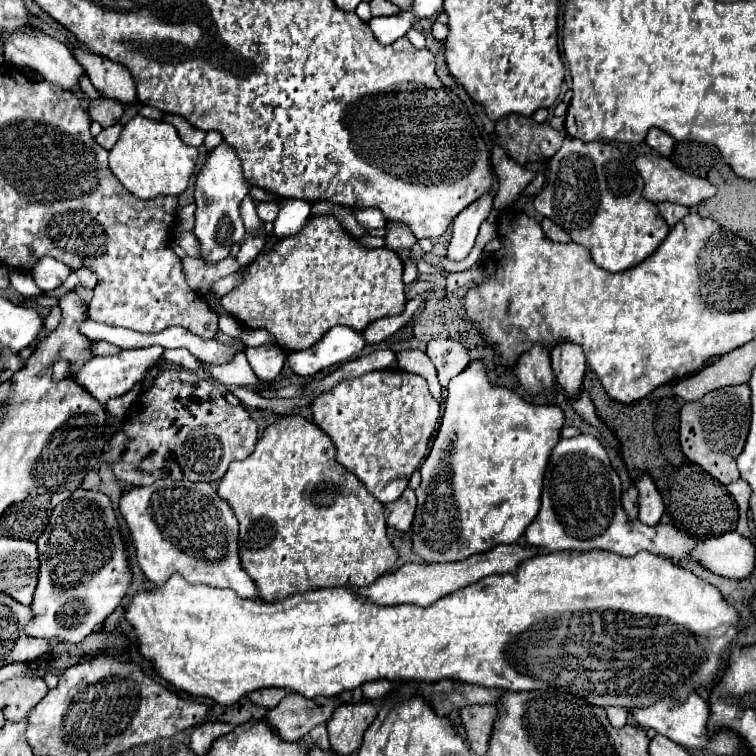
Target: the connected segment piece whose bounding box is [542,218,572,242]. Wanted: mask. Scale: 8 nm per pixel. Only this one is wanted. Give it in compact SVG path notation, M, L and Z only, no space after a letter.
M548 218L542 220L542 228L544 228L544 234L546 234L550 240L554 240L554 242L570 242L570 240L572 240L562 228L558 228L558 226L556 226L552 220L548 220Z

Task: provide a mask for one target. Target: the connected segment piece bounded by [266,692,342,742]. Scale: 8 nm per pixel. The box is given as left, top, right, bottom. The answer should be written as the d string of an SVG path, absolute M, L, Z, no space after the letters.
M288 694L274 710L268 712L266 722L288 742L308 736L308 732L326 722L332 712L342 704L340 698L304 698L300 694Z

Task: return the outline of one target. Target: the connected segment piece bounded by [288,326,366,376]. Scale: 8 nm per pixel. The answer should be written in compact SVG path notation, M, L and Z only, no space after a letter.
M334 326L314 346L300 352L292 352L288 356L288 364L298 376L316 376L318 372L334 364L358 356L364 350L364 346L366 342L362 334L352 332L352 328L346 326Z

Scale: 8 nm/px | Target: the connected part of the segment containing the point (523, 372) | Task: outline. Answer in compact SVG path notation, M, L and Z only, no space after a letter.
M536 344L530 352L520 356L520 362L516 364L516 376L524 390L530 394L540 394L546 388L554 386L554 372L550 366L550 354L540 344Z

